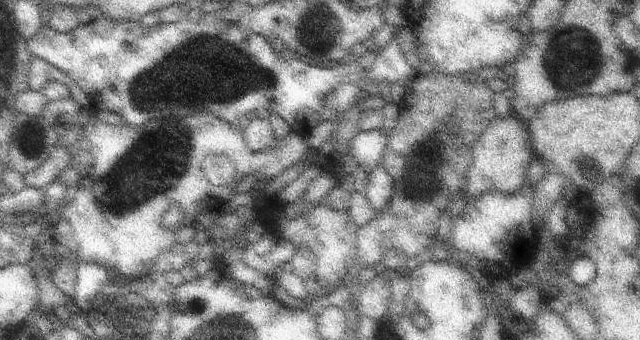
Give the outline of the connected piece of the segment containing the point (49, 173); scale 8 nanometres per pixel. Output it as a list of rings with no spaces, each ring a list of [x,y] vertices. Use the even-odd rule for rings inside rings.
[[[59,141],[57,149],[51,153],[51,157],[49,157],[39,169],[35,169],[33,173],[27,173],[27,175],[23,177],[25,185],[27,185],[27,187],[45,189],[49,183],[57,181],[57,177],[61,177],[63,169],[65,169],[67,165],[71,165],[71,153],[73,153],[73,149],[71,149],[71,147],[63,147],[61,141]]]

